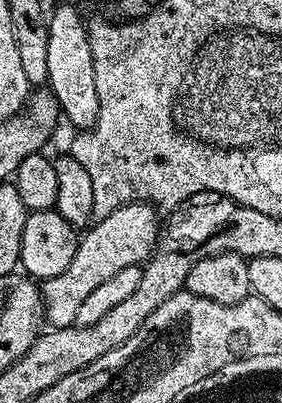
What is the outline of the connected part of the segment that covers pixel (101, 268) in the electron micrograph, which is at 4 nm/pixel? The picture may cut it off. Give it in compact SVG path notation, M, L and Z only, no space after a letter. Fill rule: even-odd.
M133 201L131 205L121 205L112 215L99 217L79 236L76 255L72 255L72 263L60 275L47 277L41 282L42 304L44 306L44 317L47 322L55 329L69 329L74 324L76 315L80 312L80 307L84 304L84 299L100 287L100 283L112 279L112 275L124 271L124 267L142 265L154 256L154 246L158 244L160 236L160 217L159 210L149 203Z

